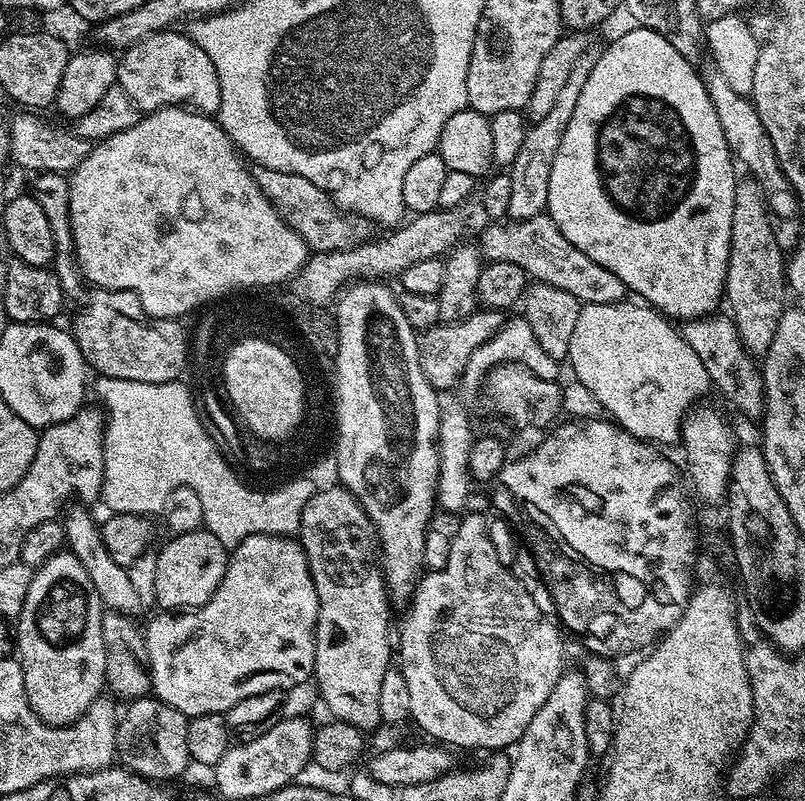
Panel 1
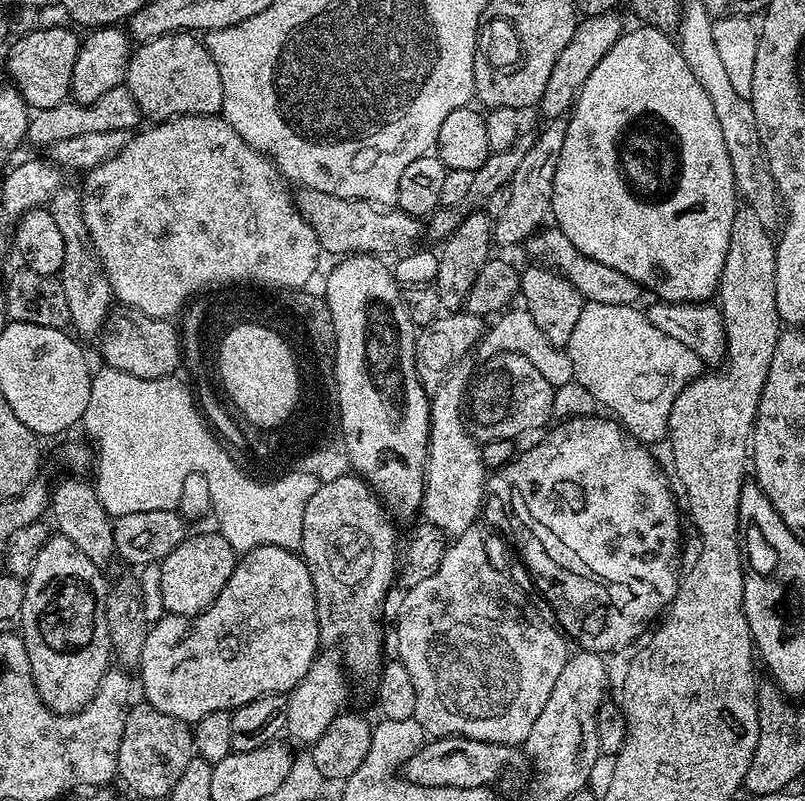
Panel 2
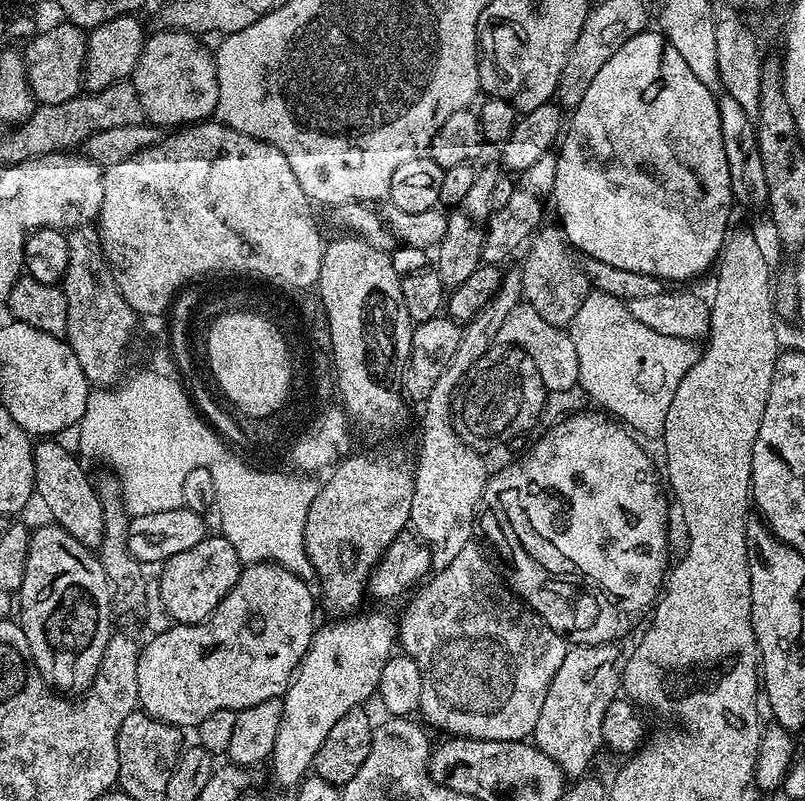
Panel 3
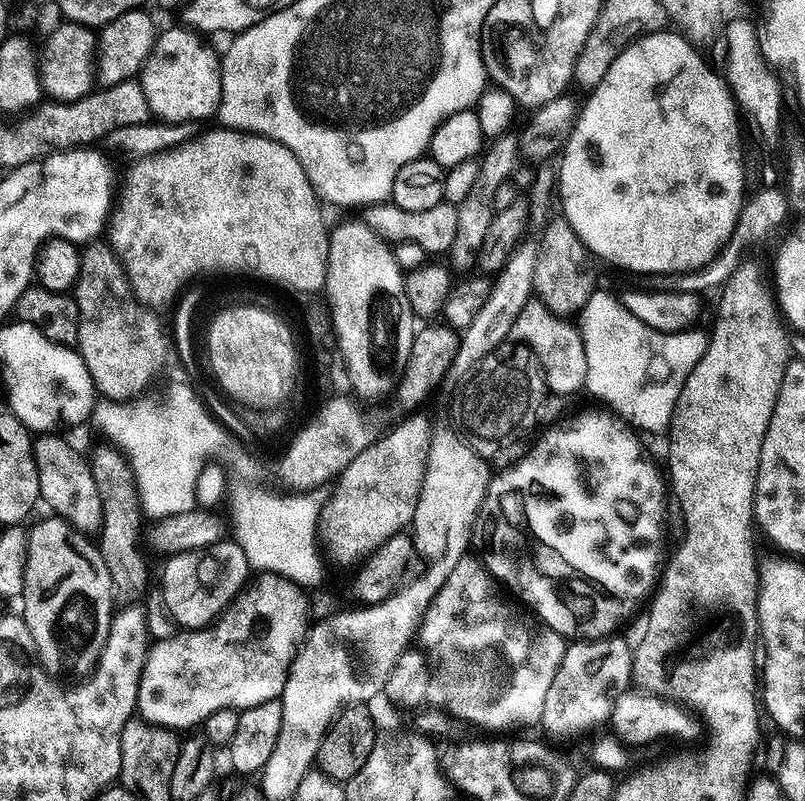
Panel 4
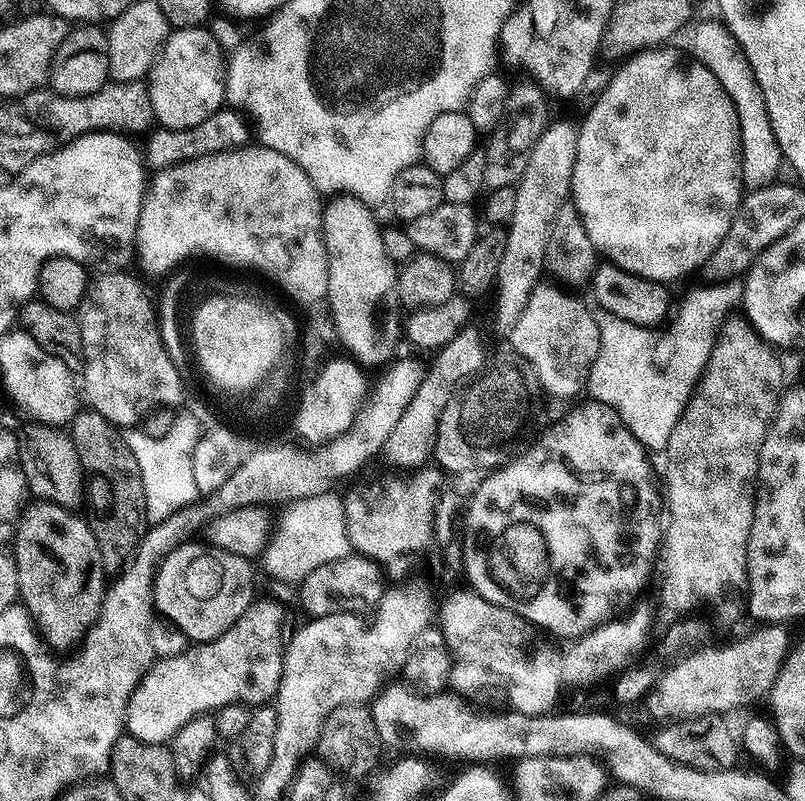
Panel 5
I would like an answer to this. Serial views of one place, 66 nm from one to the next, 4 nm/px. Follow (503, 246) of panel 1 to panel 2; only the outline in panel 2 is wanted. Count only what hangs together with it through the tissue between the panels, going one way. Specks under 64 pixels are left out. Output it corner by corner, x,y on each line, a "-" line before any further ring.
555,226
548,227
535,231
526,241
529,254
536,259
533,261
555,268
576,287
587,303
606,302
606,306
633,306
637,303
642,285
634,282
634,278
622,274
622,270
614,270
614,266
606,266
603,262
582,254
582,250
578,250
578,246
574,246
574,242
566,238
564,231

